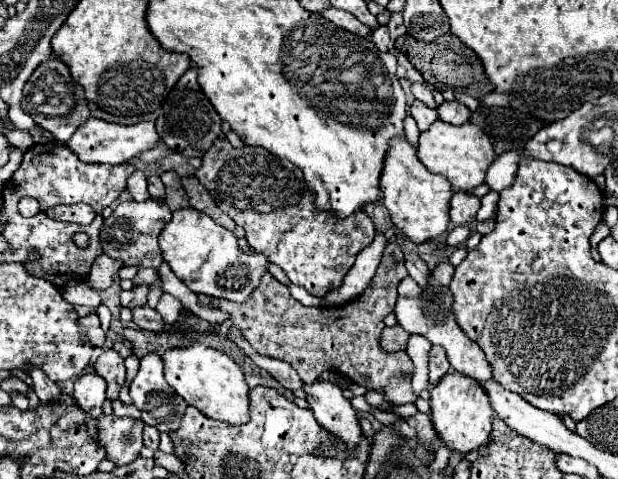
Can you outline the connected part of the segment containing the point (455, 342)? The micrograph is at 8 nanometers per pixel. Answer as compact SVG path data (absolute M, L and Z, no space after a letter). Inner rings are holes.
M431 279L431 287L423 289L423 293L419 297L399 297L397 305L395 305L395 315L399 325L409 331L409 333L421 333L425 335L431 343L441 345L447 351L447 357L451 361L451 367L459 373L465 373L477 381L495 381L493 377L493 369L489 365L489 361L485 359L483 349L471 341L461 327L455 323L455 317L451 313L451 291L439 287L433 279Z

